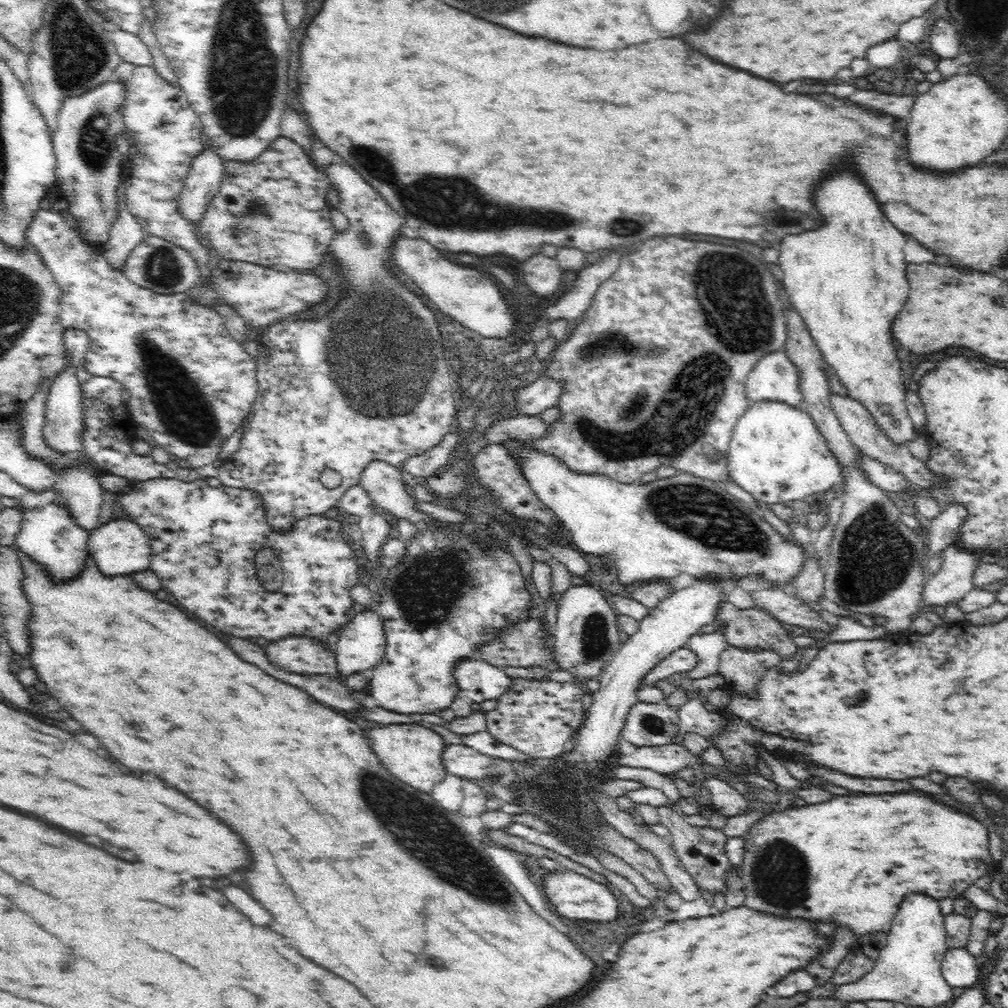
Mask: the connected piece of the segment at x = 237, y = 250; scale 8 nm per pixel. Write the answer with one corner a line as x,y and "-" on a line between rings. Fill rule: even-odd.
279,137
250,162
223,161
224,172
217,193
209,198
205,216
197,233
222,258
244,260
252,264
284,266
298,271
314,270
337,234
332,225
331,210
326,201
329,178
316,169
314,161
294,140

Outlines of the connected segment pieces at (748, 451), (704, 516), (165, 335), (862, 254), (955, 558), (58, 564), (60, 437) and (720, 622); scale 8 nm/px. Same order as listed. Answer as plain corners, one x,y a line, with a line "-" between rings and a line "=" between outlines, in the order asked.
772,400
754,401
737,416
729,436
726,457
728,478
732,476
738,486
760,503
804,501
844,482
840,461
830,451
812,417
803,407
=
508,442
506,444
506,449
518,459
518,465
522,469
522,475
524,479
530,483
532,487
532,492
534,495
538,495
538,499
548,506
549,509
552,509
558,519
564,522
564,526
568,528
572,540
576,542
576,546
580,546
582,552
588,552
588,554
600,554
604,556
606,560
612,562
612,566
616,568
618,572
618,580
622,585
627,586
632,584
634,581
647,582
650,579
671,579
680,574
688,574
690,576
701,576
702,573
708,572
731,572
731,574
736,574
735,582
738,582
742,578
746,578
748,575
760,576
768,583
772,583
774,588
784,588
788,585
792,585
795,582
795,579
798,575
803,572
805,565
807,564
807,556
809,552
805,551
801,545
798,545
794,539
784,539
764,517
760,517
757,509
752,506
740,501
740,499
734,497
732,494
729,494
724,486
716,484
711,480
704,480
703,478
698,478
697,476
692,476
691,473
682,473
678,472
676,476
668,477
658,477
656,482
652,484
646,484
646,486
626,486
605,474
576,474
572,472
560,459
558,456
555,456
555,453
550,453
547,451
542,451
536,447
536,452
534,450
528,450
524,446
520,446
518,442
=
40,210
26,230
28,242
41,255
41,259
53,274
54,280
61,288
59,322
64,328
76,328
84,331
88,340
85,342
83,368
96,376
110,377
124,387
124,400
140,436
152,436
152,444
163,448
173,458
188,460
191,468
202,468
215,462
221,452
222,444
232,432
236,432
242,420
250,415
257,400
256,371
257,363
250,357
238,341
232,338
226,329
225,320
212,307
199,306
187,294
158,294
148,288
142,288
125,278
102,255
100,248
83,242
77,230
69,226
62,216
55,212
=
850,170
830,176
816,192
816,208
824,222
814,232
786,236
780,244
779,277
783,294
790,294
787,304
796,309
823,354
831,371
836,374
846,394
863,404
877,425
895,444
908,444
917,437
914,423
906,409
906,384
896,345
889,338
893,317
901,310
907,294
904,282
904,244
900,230
886,220
874,196
864,182
=
955,544
948,546
940,557
942,558
942,567
938,570
938,573
925,584
923,593
925,605
938,606
940,604
942,608
944,608
946,604
956,606
956,602
962,601
966,597
966,594
975,588
973,576
980,562
980,556
978,553
964,551
963,548
=
61,503
45,505
43,509
21,509
22,521
20,532
16,534
16,544
28,554
28,557
35,558
36,562
43,564
48,574
54,574
54,572
68,574
72,570
80,570
84,564
84,557
90,556
87,545
88,531
75,523
69,510
=
66,356
67,366
58,376
53,378
49,395
45,406
45,425
43,426
43,436
45,442
54,450
60,452
78,453
80,450
81,408
79,408
79,386
77,386
76,375
73,369
77,366
=
722,602
718,615
715,617
714,626
724,633
723,636
727,644
734,648
741,648
742,650
760,650
760,648
773,650
781,658
792,658
796,654
796,650
798,650
798,645
790,639
790,633
782,628
782,624
776,618
773,618
762,609
739,609
730,603

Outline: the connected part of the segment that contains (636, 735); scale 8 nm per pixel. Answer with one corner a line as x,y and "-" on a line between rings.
639,701
630,708
620,738
635,746
675,744
672,738
678,732
678,722
678,713
666,702
646,704

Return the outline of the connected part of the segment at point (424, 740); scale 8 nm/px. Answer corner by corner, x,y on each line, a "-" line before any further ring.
415,722
390,724
384,728
368,730
368,744
374,754
380,758
380,764
392,773
398,781
402,781
416,790
430,793
436,784
446,778
446,767
442,763
442,752
446,742
434,730

